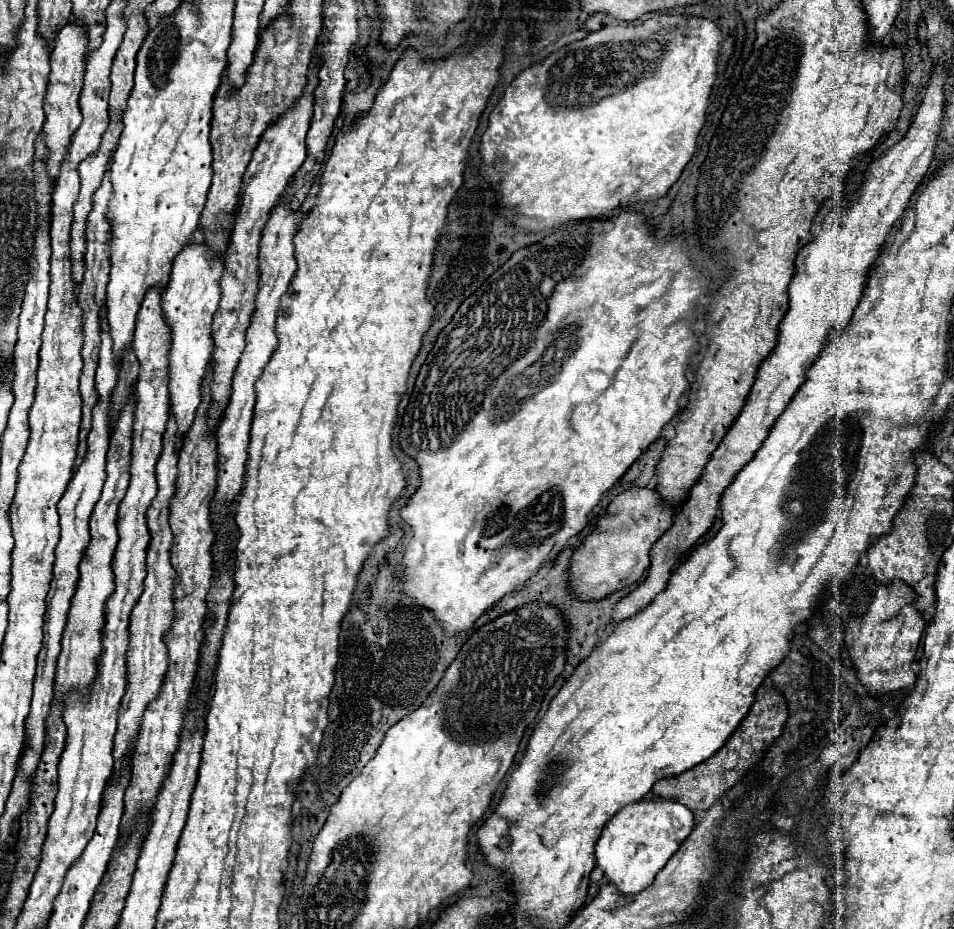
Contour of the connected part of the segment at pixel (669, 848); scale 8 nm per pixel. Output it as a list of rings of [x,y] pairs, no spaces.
[[[640,800],[622,808],[602,830],[596,842],[596,866],[620,894],[638,894],[650,886],[680,844],[694,828],[694,814],[674,800]]]

